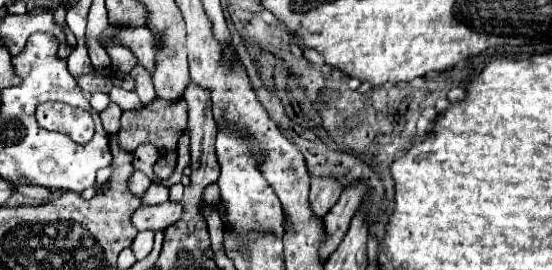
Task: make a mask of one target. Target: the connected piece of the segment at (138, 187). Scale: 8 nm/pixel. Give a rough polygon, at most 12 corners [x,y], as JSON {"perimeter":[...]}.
{"perimeter":[[135,170],[129,186],[135,196],[141,196],[151,186],[143,172]]}

